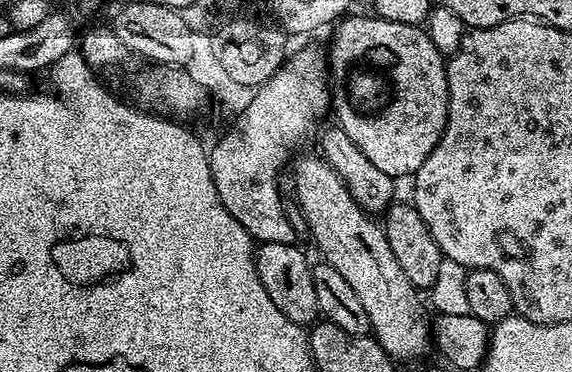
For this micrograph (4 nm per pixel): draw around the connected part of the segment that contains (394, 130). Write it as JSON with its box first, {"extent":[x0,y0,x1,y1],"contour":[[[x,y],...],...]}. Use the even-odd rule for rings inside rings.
{"extent":[329,16,447,180],"contour":[[[368,16],[368,18],[351,17],[344,17],[334,27],[334,30],[336,29],[335,35],[331,38],[331,46],[329,45],[329,85],[331,87],[333,114],[335,110],[334,121],[345,131],[349,139],[357,144],[357,148],[369,158],[374,167],[381,168],[382,172],[387,173],[394,180],[400,180],[406,174],[407,177],[413,176],[419,171],[421,164],[425,164],[429,152],[433,152],[433,148],[441,140],[443,129],[447,127],[447,68],[444,55],[439,54],[437,48],[433,48],[433,40],[429,40],[427,31],[423,26],[393,24],[384,18],[374,16]]]}

